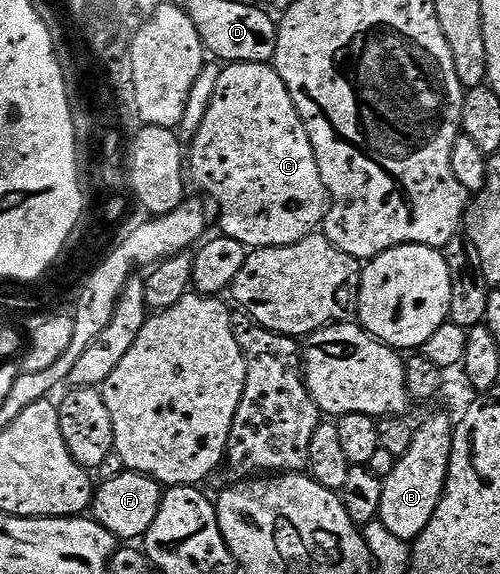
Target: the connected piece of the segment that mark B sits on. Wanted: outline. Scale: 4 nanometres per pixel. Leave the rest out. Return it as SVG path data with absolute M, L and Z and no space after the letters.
M434 413L423 425L414 430L412 447L403 457L397 458L392 467L392 475L388 475L382 483L384 499L380 499L378 512L382 525L392 531L401 541L413 543L428 527L436 507L446 490L448 479L448 463L452 455L452 439L455 422L450 421L446 413Z

